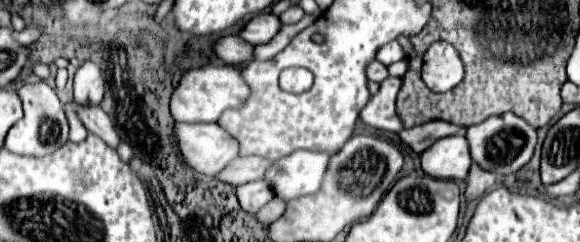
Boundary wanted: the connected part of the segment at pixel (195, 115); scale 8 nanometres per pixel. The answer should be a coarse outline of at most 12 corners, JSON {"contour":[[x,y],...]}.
{"contour":[[233,66],[189,70],[171,96],[177,122],[217,122],[251,96]]}

